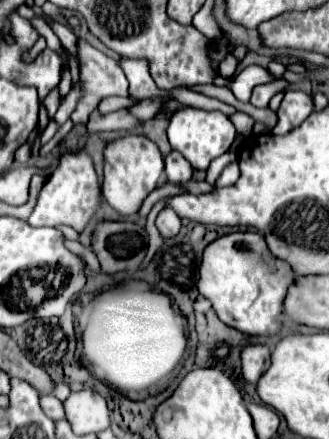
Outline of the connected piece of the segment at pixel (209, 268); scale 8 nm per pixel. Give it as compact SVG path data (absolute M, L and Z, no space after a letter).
M232 232L232 234L224 234L220 238L216 238L214 242L210 242L204 252L202 252L202 262L198 268L198 282L196 282L196 290L208 298L218 314L218 318L244 332L250 336L272 336L280 330L280 322L278 316L282 314L282 300L284 294L288 292L288 286L294 282L296 274L292 272L292 268L286 262L280 262L278 258L272 258L272 252L268 250L264 236L258 232Z

